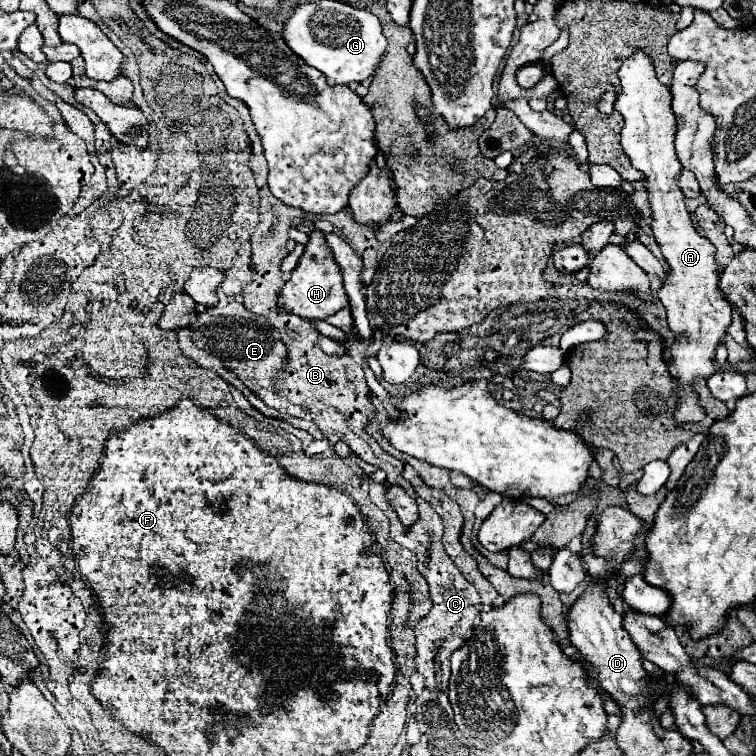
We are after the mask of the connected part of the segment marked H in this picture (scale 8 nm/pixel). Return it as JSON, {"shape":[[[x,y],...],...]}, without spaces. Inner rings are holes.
{"shape":[[[308,216],[304,217],[302,225],[312,226],[310,242],[308,242],[302,258],[298,260],[296,268],[292,270],[290,280],[280,290],[280,306],[286,312],[292,312],[304,320],[326,320],[328,316],[332,316],[338,310],[342,310],[344,306],[348,306],[348,296],[346,296],[346,288],[344,288],[344,280],[342,280],[342,268],[336,262],[332,248],[326,244],[324,234],[314,226]]]}

